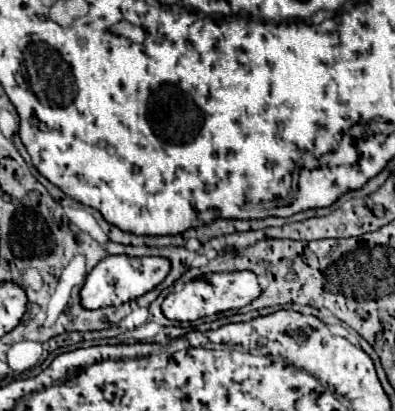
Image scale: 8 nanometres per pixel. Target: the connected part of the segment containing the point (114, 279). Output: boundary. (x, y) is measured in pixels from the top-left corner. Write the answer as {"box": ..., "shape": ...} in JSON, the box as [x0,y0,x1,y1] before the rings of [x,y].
{"box":[80,255,170,309],"shape":[[[126,255],[106,257],[88,273],[86,283],[80,291],[80,303],[84,309],[122,305],[152,291],[158,283],[166,279],[168,271],[170,271],[170,261],[166,261],[164,257],[126,257]]]}

